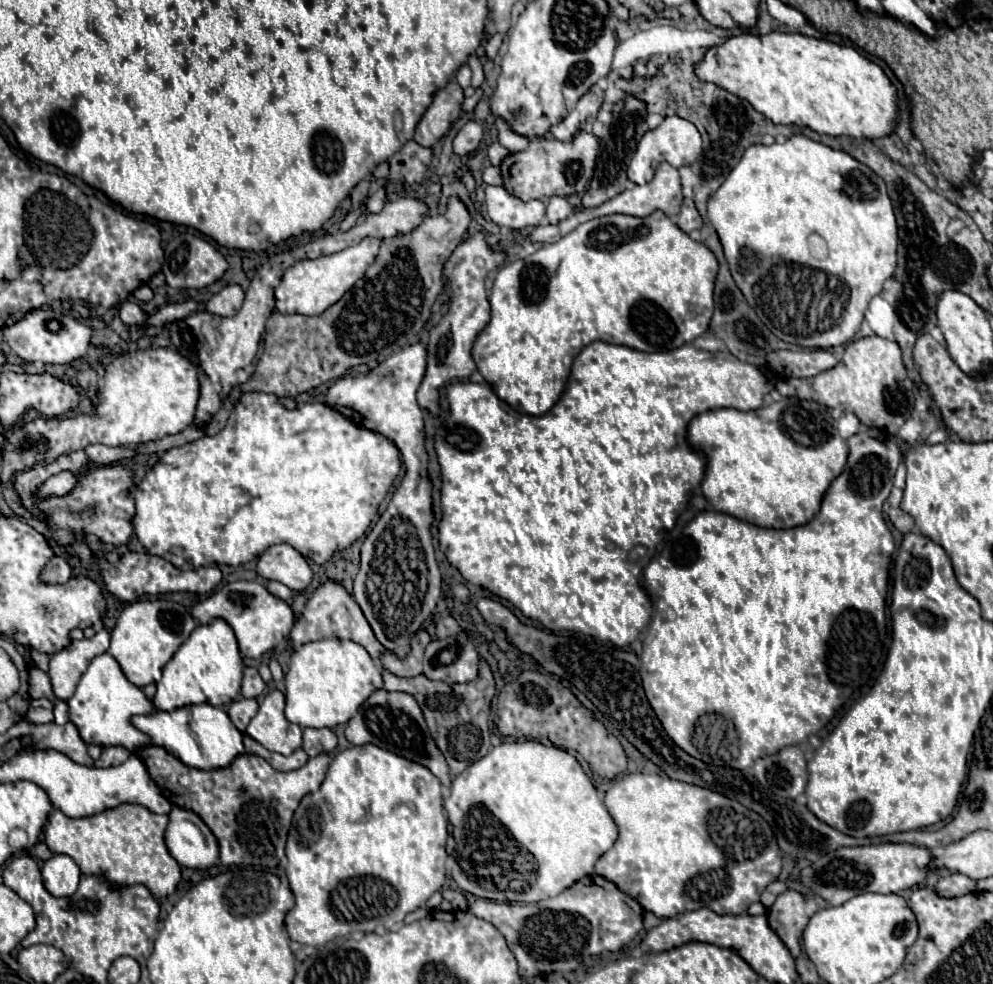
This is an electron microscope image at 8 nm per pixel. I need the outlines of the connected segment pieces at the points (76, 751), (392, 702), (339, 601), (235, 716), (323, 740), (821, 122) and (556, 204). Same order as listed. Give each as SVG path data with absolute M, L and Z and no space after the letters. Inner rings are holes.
M28 721L16 723L12 729L8 729L10 739L20 739L24 735L32 737L32 747L36 751L46 751L54 749L70 757L72 761L92 767L94 761L90 759L84 741L78 735L78 729L72 723L66 725L56 725L56 723L46 723L46 725L34 725Z
M378 689L376 693L372 693L362 703L356 717L352 717L348 721L346 739L352 745L372 743L372 745L378 745L380 749L388 749L392 753L398 753L400 757L406 757L406 759L430 769L440 779L440 783L444 787L452 785L452 775L450 775L450 767L446 765L446 757L442 757L442 751L434 745L434 739L430 737L424 715L412 695L390 693L386 689Z
M324 581L320 587L316 587L310 593L298 593L292 599L290 607L292 607L294 615L296 615L294 627L290 631L292 649L300 649L304 643L310 643L310 641L336 637L336 639L352 639L352 641L356 641L358 645L362 645L370 653L372 659L380 659L382 657L384 647L374 637L368 621L364 619L364 615L360 611L360 607L352 601L348 591L340 583ZM350 607L352 607L352 613L350 613Z
M238 699L228 709L228 715L230 715L230 719L232 719L232 723L236 725L238 731L246 729L246 725L254 717L254 713L258 713L256 699Z
M304 729L302 749L316 757L320 753L330 753L336 749L336 735L330 729Z
M772 31L758 37L752 33L734 35L728 37L722 45L708 47L706 55L694 63L694 73L700 81L714 83L732 95L746 99L772 123L810 127L820 135L848 135L856 139L884 137L892 133L896 125L896 87L888 81L886 73L876 63L862 57L856 49L838 45L828 39L786 31Z
M550 197L548 201L548 211L546 211L546 219L552 225L558 225L560 221L564 221L566 217L570 217L572 213L572 205L564 199L564 197Z

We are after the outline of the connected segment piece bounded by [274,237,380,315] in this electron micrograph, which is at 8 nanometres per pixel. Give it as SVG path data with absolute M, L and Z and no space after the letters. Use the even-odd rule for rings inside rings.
M368 237L358 245L352 245L340 253L318 257L312 261L306 259L292 265L290 269L286 269L280 285L274 291L276 309L280 313L298 313L298 315L324 313L330 305L342 299L342 295L346 293L346 289L350 289L350 285L354 285L358 279L364 277L366 269L374 263L378 255L378 249L380 249L380 241L374 237Z

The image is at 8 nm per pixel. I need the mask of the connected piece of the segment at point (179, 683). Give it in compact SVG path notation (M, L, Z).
M214 619L210 625L196 627L192 635L186 639L186 643L166 663L162 679L156 685L158 691L152 703L156 709L166 709L166 711L198 703L210 703L216 707L230 705L234 697L240 693L242 671L244 663L238 651L234 631L226 621Z

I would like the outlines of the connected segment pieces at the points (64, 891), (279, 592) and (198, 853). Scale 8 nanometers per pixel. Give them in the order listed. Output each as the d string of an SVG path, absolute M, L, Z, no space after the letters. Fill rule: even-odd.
M54 855L42 867L44 887L54 897L70 897L80 883L80 869L68 855Z
M270 581L270 583L266 585L266 589L270 589L270 593L274 593L274 597L278 597L278 599L282 599L282 601L290 601L290 599L292 599L292 591L290 591L286 585L278 583L278 581Z
M172 807L170 823L166 827L166 847L170 855L190 869L210 869L218 863L216 837L204 837L202 829L194 823L194 815L186 809Z

